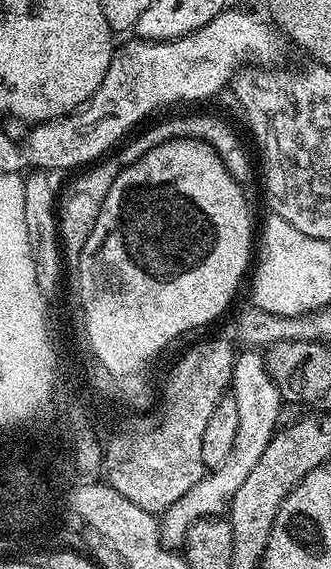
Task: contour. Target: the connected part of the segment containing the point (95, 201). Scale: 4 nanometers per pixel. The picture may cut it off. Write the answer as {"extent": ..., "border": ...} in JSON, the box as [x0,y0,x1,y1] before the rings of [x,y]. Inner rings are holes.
{"extent":[57,114,255,263],"border":[[[185,114],[182,118],[169,118],[166,122],[156,122],[149,124],[154,124],[154,126],[146,125],[144,127],[149,140],[134,137],[129,140],[134,140],[134,142],[126,141],[116,152],[110,153],[96,164],[74,173],[70,177],[74,178],[65,187],[63,185],[60,187],[57,204],[57,236],[66,263],[76,263],[77,257],[83,252],[83,244],[87,244],[87,236],[91,236],[91,232],[95,228],[95,220],[99,220],[99,208],[103,208],[103,200],[107,200],[107,192],[111,189],[111,184],[115,184],[115,176],[119,176],[123,172],[123,168],[135,164],[135,160],[139,160],[139,156],[146,154],[149,148],[159,148],[159,144],[167,144],[176,138],[194,138],[200,142],[206,142],[221,157],[227,172],[231,172],[233,179],[242,188],[249,188],[249,185],[252,184],[253,174],[255,178],[254,159],[253,162],[249,159],[249,154],[245,151],[245,146],[241,143],[236,128],[227,119],[220,118],[217,114]]]}

